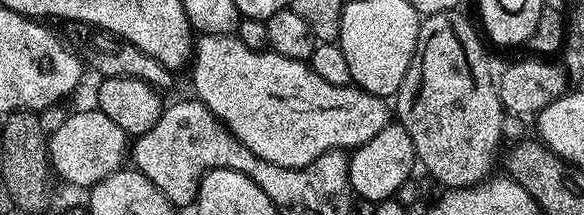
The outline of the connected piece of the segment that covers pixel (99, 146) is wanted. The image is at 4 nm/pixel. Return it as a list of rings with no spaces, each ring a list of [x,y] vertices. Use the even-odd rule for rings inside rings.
[[[97,110],[74,112],[59,122],[51,136],[49,133],[48,155],[54,172],[58,171],[68,183],[89,190],[104,178],[122,171],[128,160],[128,137],[108,114]]]

